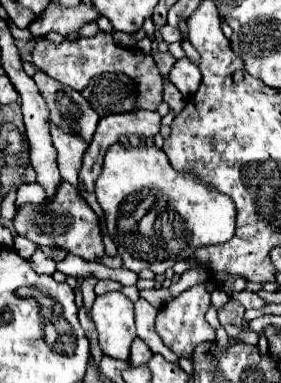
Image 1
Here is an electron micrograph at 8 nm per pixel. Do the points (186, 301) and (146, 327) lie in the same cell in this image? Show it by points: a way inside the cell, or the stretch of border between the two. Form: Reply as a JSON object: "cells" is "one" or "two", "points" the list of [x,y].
{"cells":"two","points":[[158,310],[158,314],[156,317],[157,334],[163,339],[165,346],[178,356],[178,359]]}

